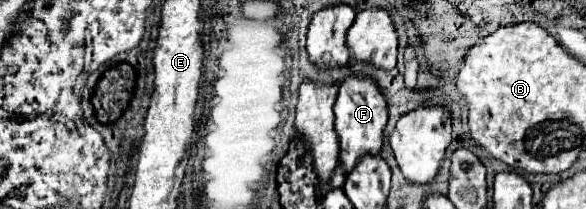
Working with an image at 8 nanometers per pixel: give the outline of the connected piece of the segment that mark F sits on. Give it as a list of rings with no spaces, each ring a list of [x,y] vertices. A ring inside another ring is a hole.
[[[351,76],[347,78],[335,102],[335,130],[341,140],[339,162],[345,172],[353,170],[363,154],[379,154],[383,144],[383,128],[387,124],[387,100],[373,78]]]

